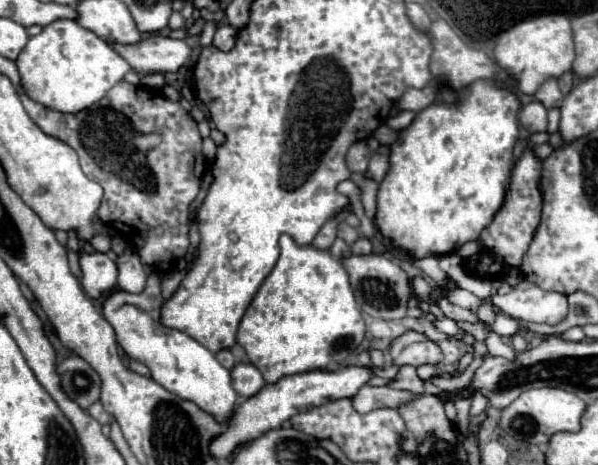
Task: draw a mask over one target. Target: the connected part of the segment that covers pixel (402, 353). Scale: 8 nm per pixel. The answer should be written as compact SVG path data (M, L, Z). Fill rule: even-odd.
M406 331L400 337L396 337L388 349L392 363L402 367L402 365L412 365L412 367L420 367L420 365L438 365L442 361L442 351L438 347L438 343L434 343L432 339L428 339L424 333L418 331Z

